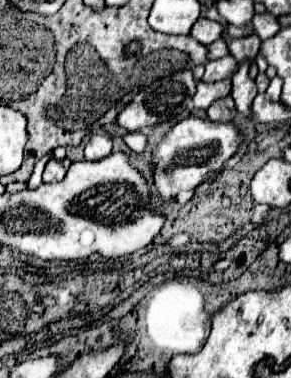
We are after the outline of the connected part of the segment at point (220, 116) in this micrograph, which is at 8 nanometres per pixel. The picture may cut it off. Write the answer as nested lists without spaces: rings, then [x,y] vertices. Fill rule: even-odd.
[[[229,95],[229,97],[217,99],[217,101],[211,105],[211,115],[209,115],[209,119],[211,119],[211,121],[231,121],[235,115],[237,115],[237,109],[235,109],[233,97]]]

